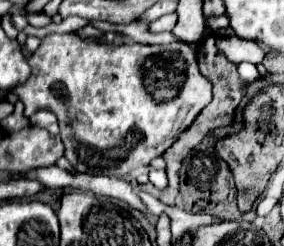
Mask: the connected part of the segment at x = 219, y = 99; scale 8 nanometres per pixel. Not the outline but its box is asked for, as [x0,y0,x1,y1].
[158,35,246,205]

